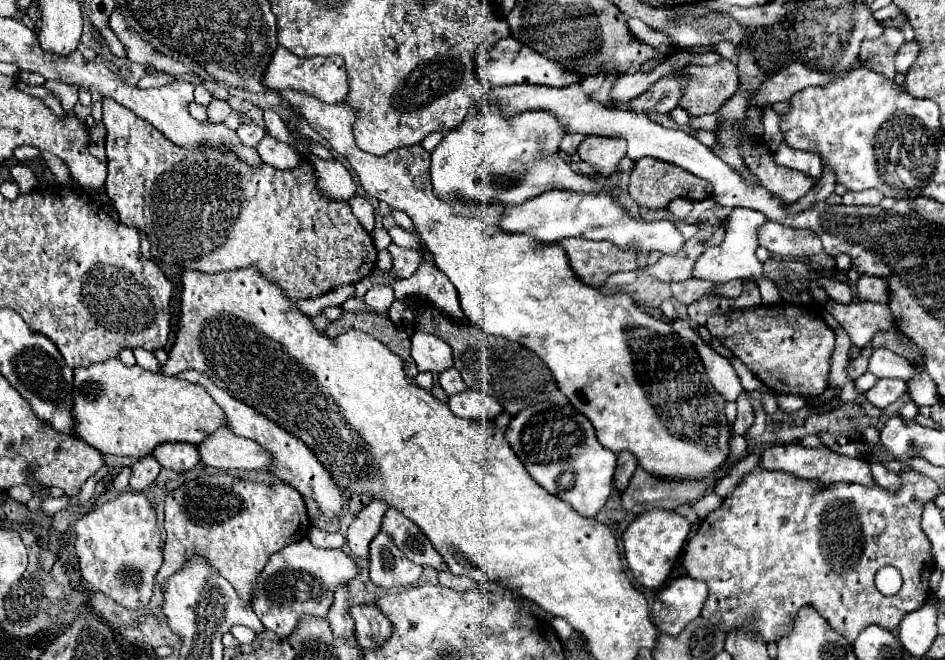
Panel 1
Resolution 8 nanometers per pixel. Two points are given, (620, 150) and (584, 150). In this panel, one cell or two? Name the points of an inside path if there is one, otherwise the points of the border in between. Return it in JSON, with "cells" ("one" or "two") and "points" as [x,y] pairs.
{"cells":"one","points":[[591,154]]}

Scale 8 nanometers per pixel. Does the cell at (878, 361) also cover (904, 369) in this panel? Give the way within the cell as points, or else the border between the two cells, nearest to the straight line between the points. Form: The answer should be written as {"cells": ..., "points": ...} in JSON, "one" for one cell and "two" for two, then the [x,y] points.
{"cells":"one","points":[[890,365]]}

